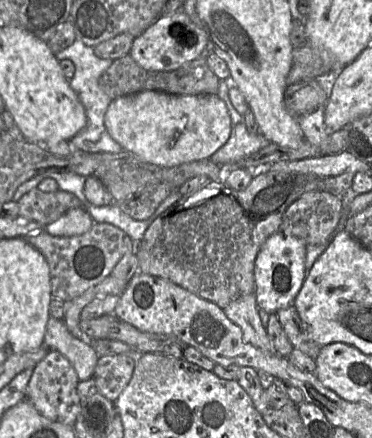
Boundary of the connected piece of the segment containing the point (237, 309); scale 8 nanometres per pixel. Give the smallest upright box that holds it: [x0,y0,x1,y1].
[224,291,276,353]

